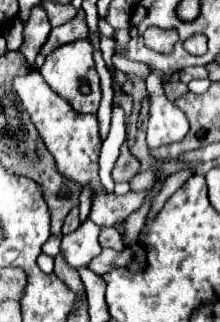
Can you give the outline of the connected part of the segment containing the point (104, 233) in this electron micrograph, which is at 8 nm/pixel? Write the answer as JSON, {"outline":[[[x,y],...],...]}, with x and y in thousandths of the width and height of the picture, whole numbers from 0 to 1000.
{"outline":[[[509,705],[509,711],[464,711],[445,748],[455,748],[464,767],[509,767],[509,773],[527,773],[527,780],[555,780],[555,773],[564,773],[555,736],[545,736],[536,711],[518,711],[518,705]]]}

